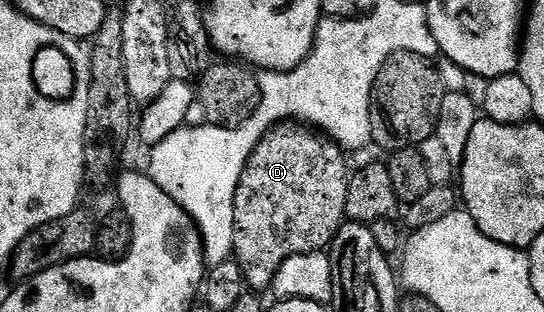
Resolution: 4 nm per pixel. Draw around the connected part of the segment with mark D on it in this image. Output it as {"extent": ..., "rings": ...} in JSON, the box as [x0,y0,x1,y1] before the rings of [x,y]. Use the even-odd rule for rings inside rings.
{"extent":[232,125,350,292],"rings":[[[277,125],[256,146],[254,153],[248,159],[248,164],[242,173],[240,184],[234,197],[234,245],[232,246],[234,258],[239,263],[244,274],[244,282],[253,292],[267,292],[271,288],[278,269],[290,257],[314,253],[315,251],[324,251],[325,249],[331,248],[332,243],[336,240],[337,233],[340,232],[340,228],[346,222],[346,197],[348,196],[350,167],[344,164],[344,158],[346,158],[344,148],[337,145],[333,139],[329,139],[327,135],[307,125]]]}

